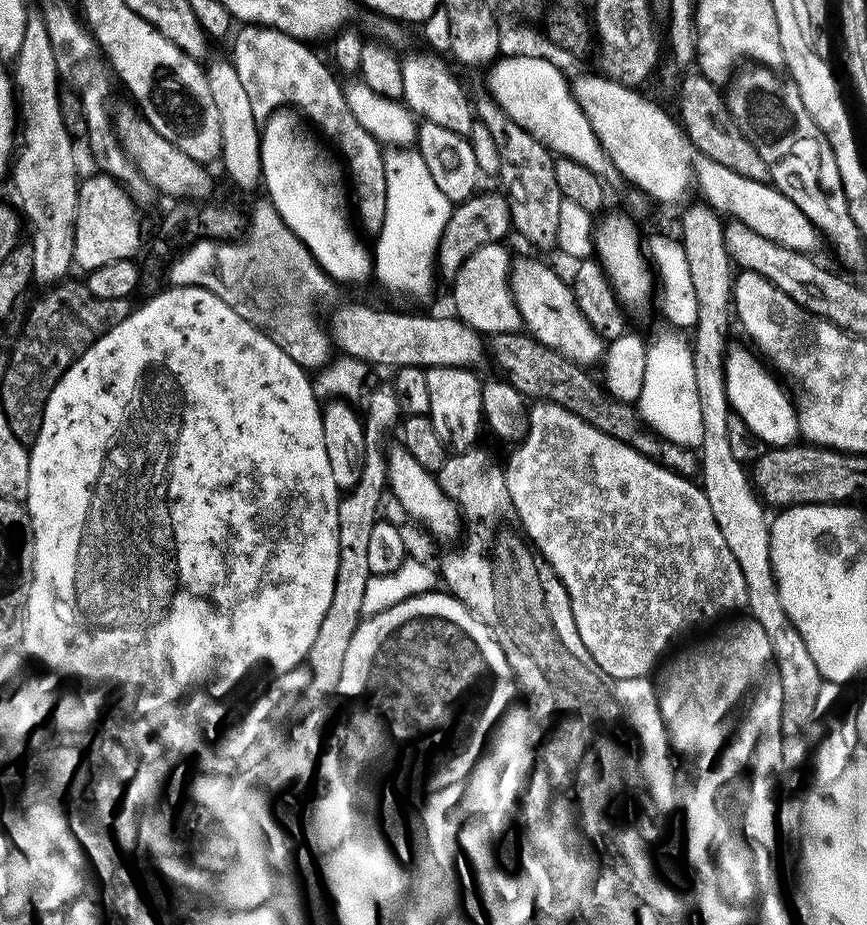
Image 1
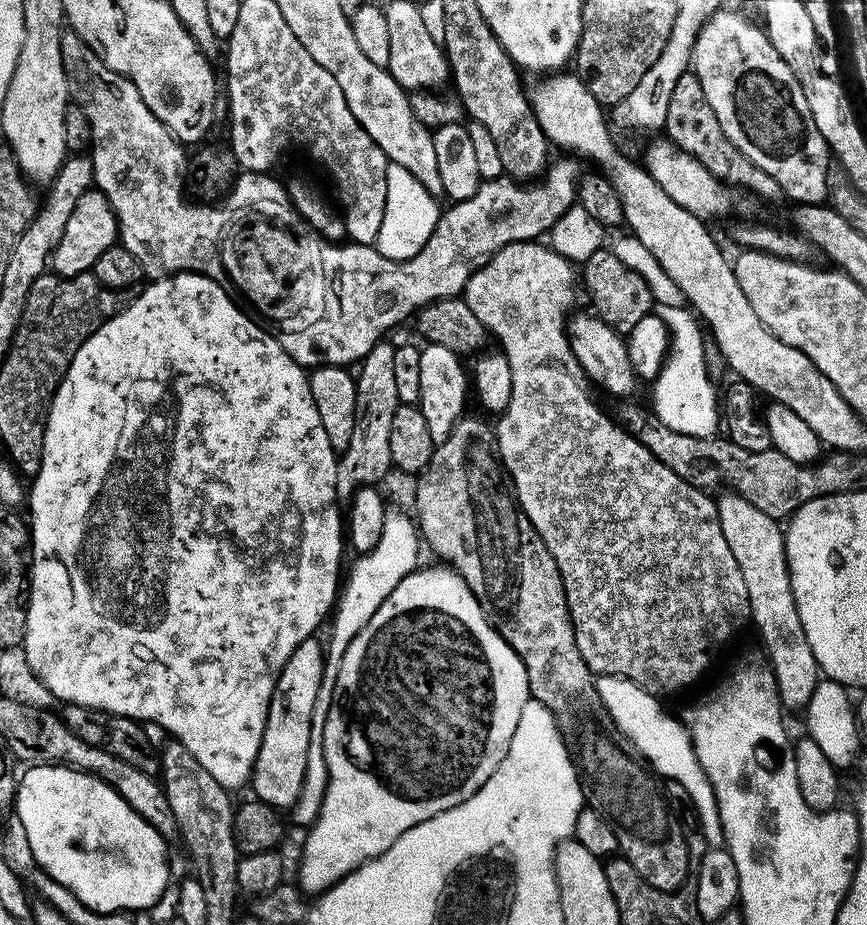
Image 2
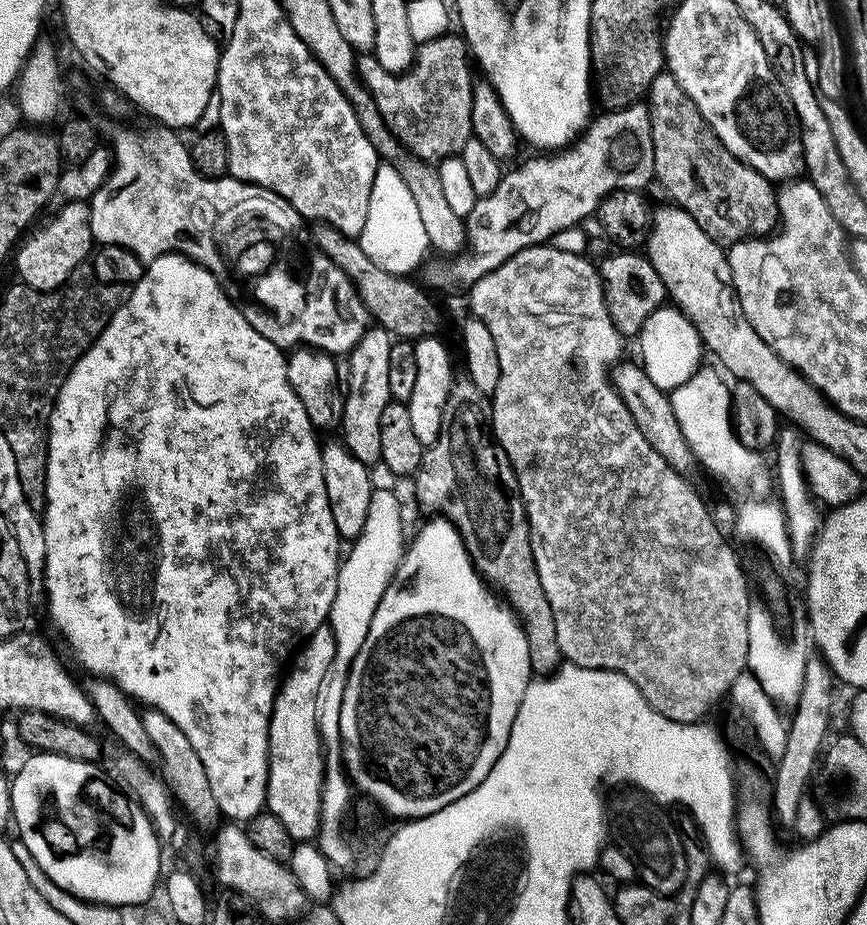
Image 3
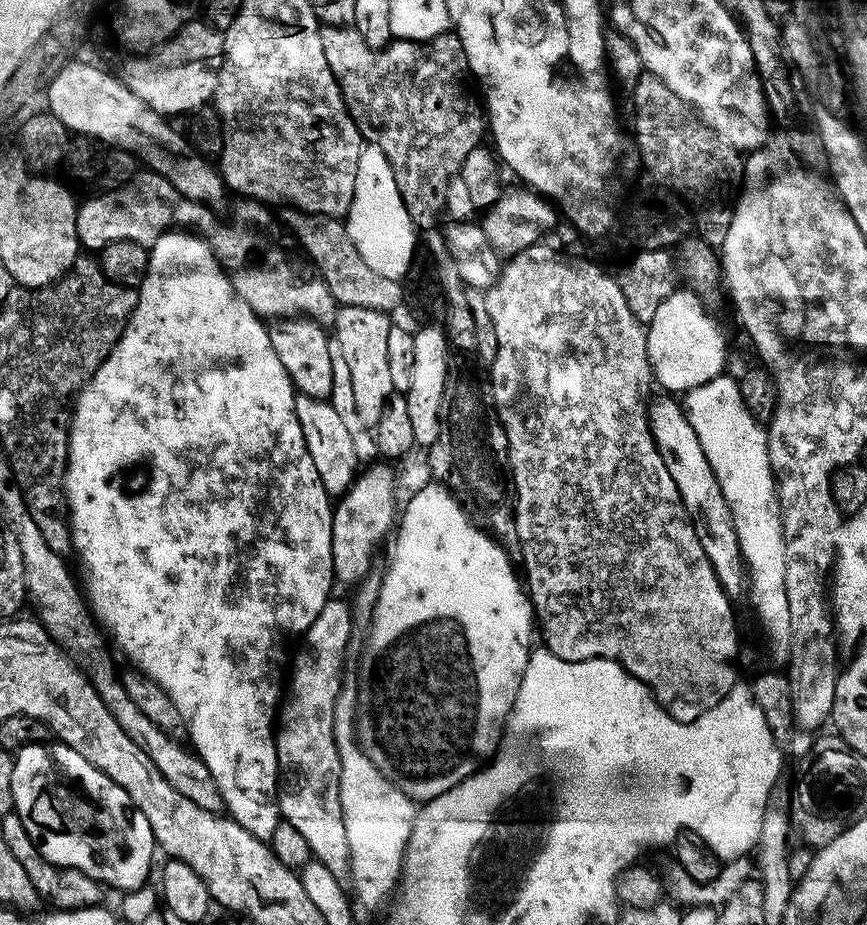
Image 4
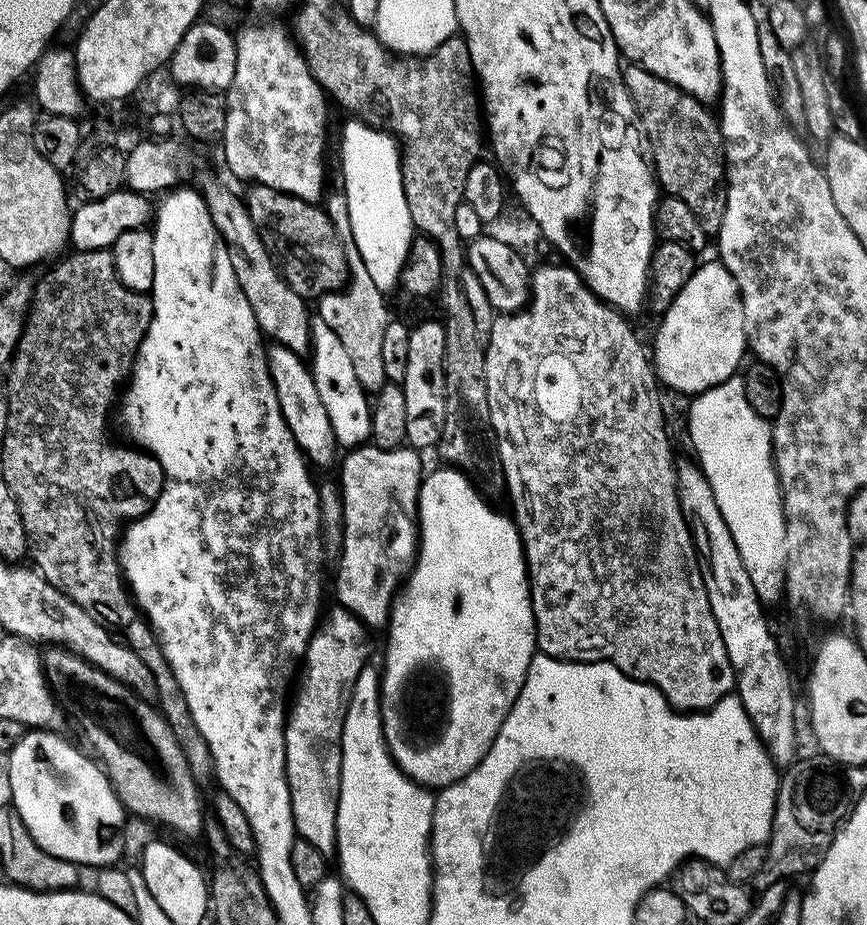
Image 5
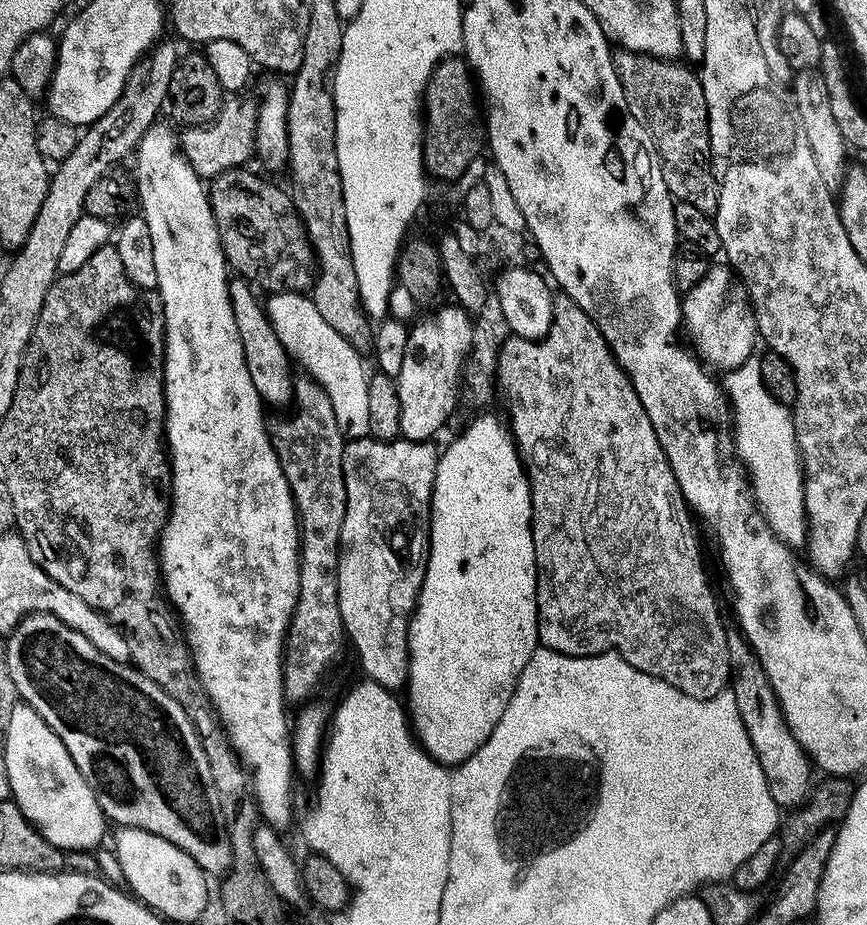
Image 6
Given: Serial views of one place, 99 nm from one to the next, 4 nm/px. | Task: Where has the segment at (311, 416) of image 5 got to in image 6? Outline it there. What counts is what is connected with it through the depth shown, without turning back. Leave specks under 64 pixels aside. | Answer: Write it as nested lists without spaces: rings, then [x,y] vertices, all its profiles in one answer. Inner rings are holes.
[[[233,279],[228,289],[232,299],[234,318],[238,322],[238,334],[242,338],[242,350],[246,354],[246,366],[250,370],[250,378],[261,400],[271,402],[271,400],[284,400],[287,396],[289,399],[294,392],[294,376],[293,373],[288,373],[290,359],[282,342],[279,341],[278,334],[272,329],[261,301],[256,301],[251,286],[244,280]]]

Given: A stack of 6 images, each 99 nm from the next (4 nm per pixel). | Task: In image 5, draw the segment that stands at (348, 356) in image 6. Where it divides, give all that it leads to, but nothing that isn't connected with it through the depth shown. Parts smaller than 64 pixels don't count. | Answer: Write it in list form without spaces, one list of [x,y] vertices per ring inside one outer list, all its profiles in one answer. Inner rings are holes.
[[[319,316],[309,323],[310,371],[318,389],[318,396],[330,417],[337,447],[351,450],[365,445],[372,434],[372,416],[366,394],[355,377],[347,351],[330,326]]]

